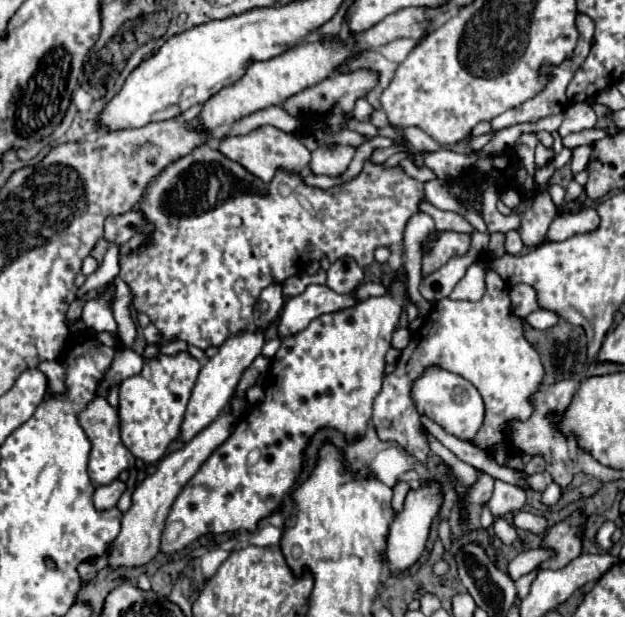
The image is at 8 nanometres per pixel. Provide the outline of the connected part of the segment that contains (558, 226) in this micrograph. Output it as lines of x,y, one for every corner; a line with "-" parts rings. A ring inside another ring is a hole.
585,208
575,214
561,214
553,220
547,232
547,242
561,242
575,234
587,234
593,232
599,226
601,218
595,208

